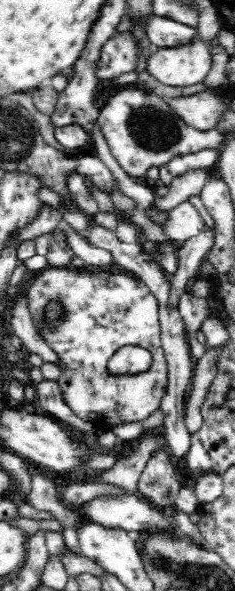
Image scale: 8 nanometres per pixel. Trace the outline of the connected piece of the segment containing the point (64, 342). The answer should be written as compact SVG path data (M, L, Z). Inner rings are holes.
M47 267L35 274L27 285L29 310L33 316L33 325L41 330L46 344L57 354L62 367L58 382L63 398L73 413L83 421L94 423L97 430L111 431L115 425L133 423L147 419L159 409L161 397L167 389L166 359L160 340L159 302L143 280L119 268L117 269L76 269L74 267ZM53 298L61 300L65 306L65 315L59 319L57 329L46 329L42 325L44 305ZM125 345L134 345L151 353L152 362L147 371L115 375L109 372L107 363L111 357Z

